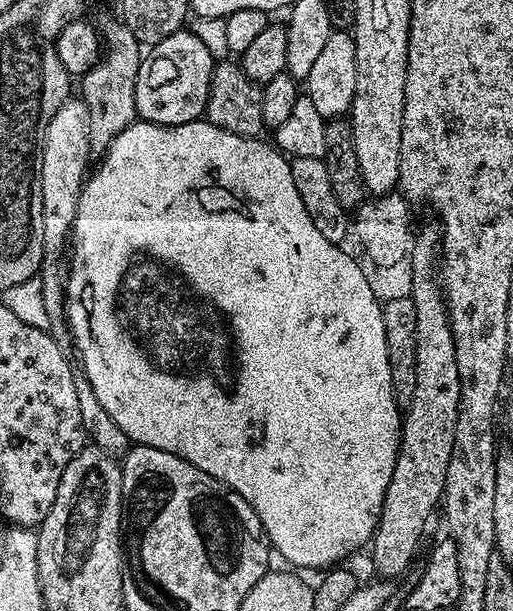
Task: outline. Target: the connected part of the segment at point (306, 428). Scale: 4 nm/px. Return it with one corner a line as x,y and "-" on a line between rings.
136,120
118,134
107,153
98,159
99,167
96,170
94,167
84,181
77,212
69,222
71,263
65,266
65,288
73,290
73,300
66,306
66,313
80,317
87,306
95,306
106,292
113,292
121,299
120,318
131,334
127,339
115,336
113,328
100,315
93,322
83,324
87,326
74,325
71,330
72,341
75,340
83,361
82,375
89,380
97,400
103,402
108,417
114,419
115,430
124,430
132,443
173,452
201,468
201,472
225,482
257,512
278,557
280,554
295,566
315,570
318,566
327,568
342,563
339,561
346,554
372,541
397,464
401,411
393,396
381,298
367,283
366,272
342,250
344,247
325,240
311,225
311,214
303,209
301,196
295,193
288,163
279,162
280,155
271,154
272,147
263,146
263,141
262,137
234,137
228,130
209,128
203,120
185,123
181,128
160,128
156,122

